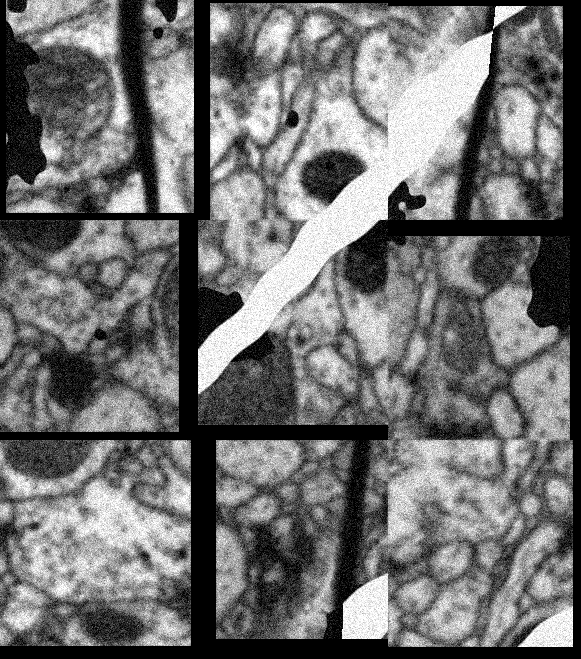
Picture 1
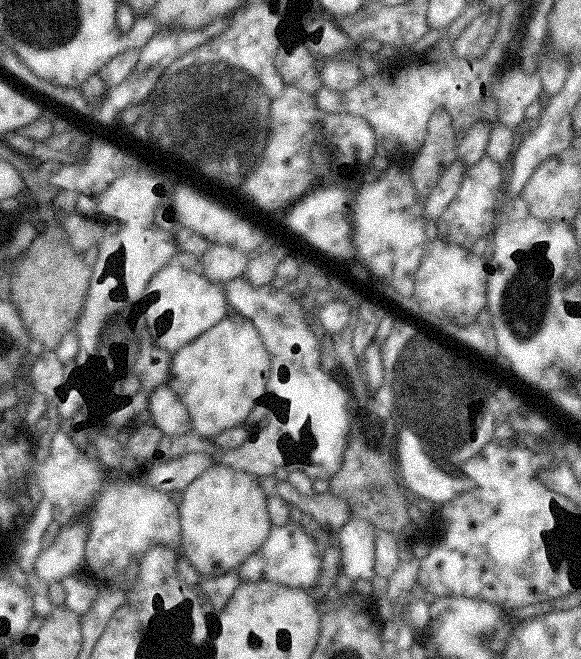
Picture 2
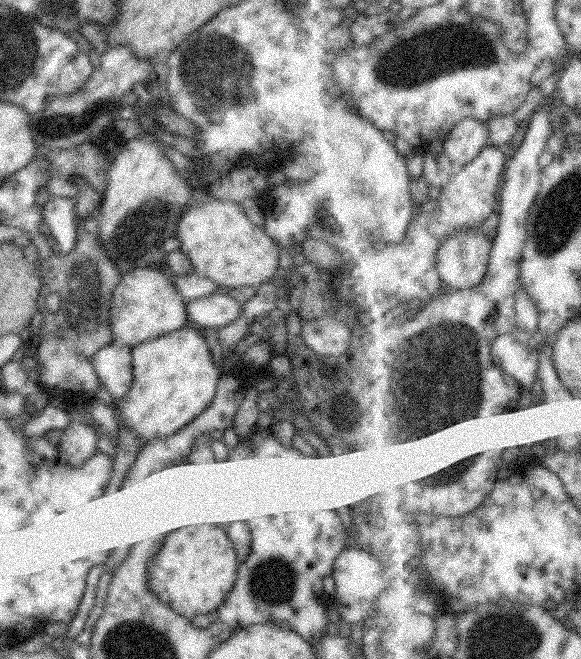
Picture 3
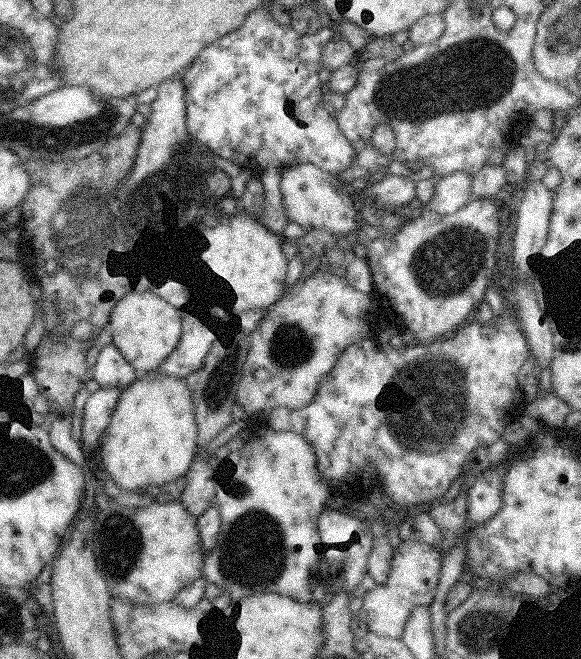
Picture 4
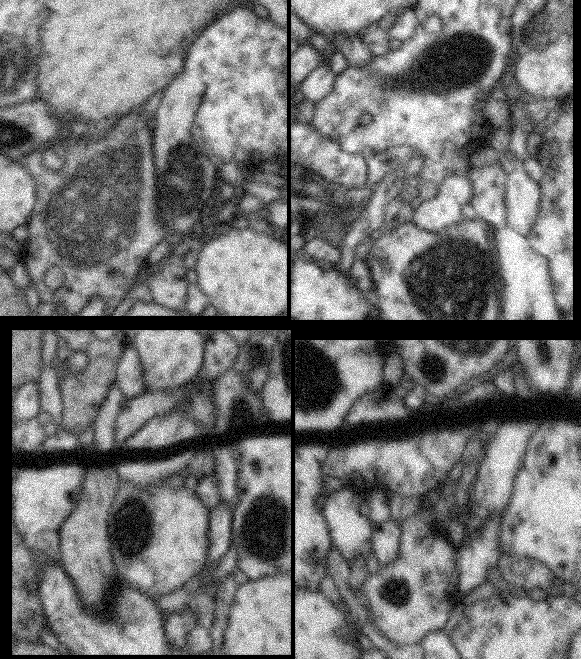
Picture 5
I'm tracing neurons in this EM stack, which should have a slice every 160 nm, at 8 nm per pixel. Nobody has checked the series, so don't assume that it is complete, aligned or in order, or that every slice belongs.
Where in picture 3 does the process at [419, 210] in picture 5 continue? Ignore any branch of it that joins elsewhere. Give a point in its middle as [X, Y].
[465, 140]

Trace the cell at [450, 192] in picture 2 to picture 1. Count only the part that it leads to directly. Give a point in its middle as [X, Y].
[414, 596]

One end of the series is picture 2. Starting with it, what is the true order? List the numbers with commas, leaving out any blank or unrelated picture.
2, 1, 3, 4, 5

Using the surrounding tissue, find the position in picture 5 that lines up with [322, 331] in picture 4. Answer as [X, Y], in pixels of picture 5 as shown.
[339, 369]

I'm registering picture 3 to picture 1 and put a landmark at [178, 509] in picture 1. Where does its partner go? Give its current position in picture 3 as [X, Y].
[563, 519]

